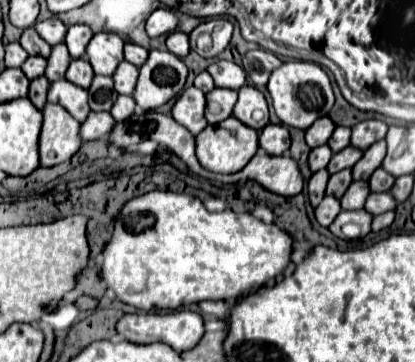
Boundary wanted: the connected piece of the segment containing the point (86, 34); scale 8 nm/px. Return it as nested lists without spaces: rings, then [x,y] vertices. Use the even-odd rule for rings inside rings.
[[[72,25],[68,29],[68,39],[64,43],[72,53],[72,59],[80,59],[86,53],[86,47],[92,37],[94,37],[94,31],[88,25]]]

